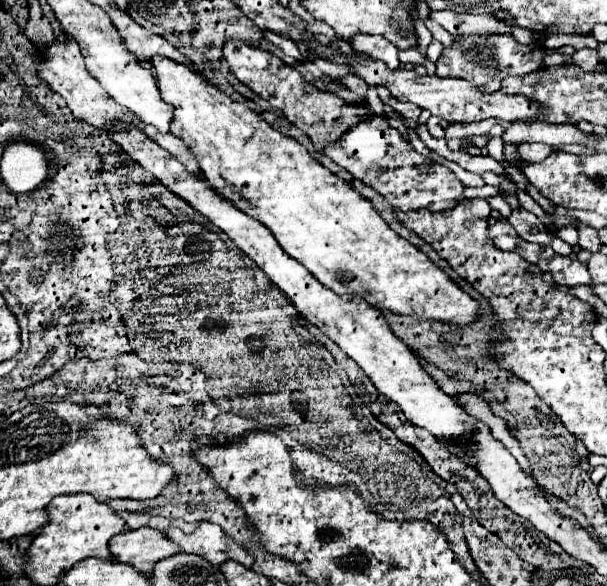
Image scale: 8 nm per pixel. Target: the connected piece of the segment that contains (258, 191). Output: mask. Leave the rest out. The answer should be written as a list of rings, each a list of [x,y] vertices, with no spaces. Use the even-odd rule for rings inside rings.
[[[153,56],[151,64],[159,82],[159,92],[165,102],[175,106],[171,132],[179,136],[193,152],[201,174],[225,196],[235,208],[243,210],[265,224],[279,240],[281,248],[301,262],[317,280],[337,294],[355,294],[365,298],[379,310],[391,310],[417,320],[447,320],[453,324],[471,324],[477,318],[479,304],[465,294],[447,274],[437,268],[421,250],[397,236],[385,220],[375,212],[373,204],[361,198],[351,184],[331,174],[325,166],[313,160],[305,146],[269,126],[257,112],[245,104],[233,102],[223,90],[207,82],[199,72],[185,64],[177,64],[165,56]]]

